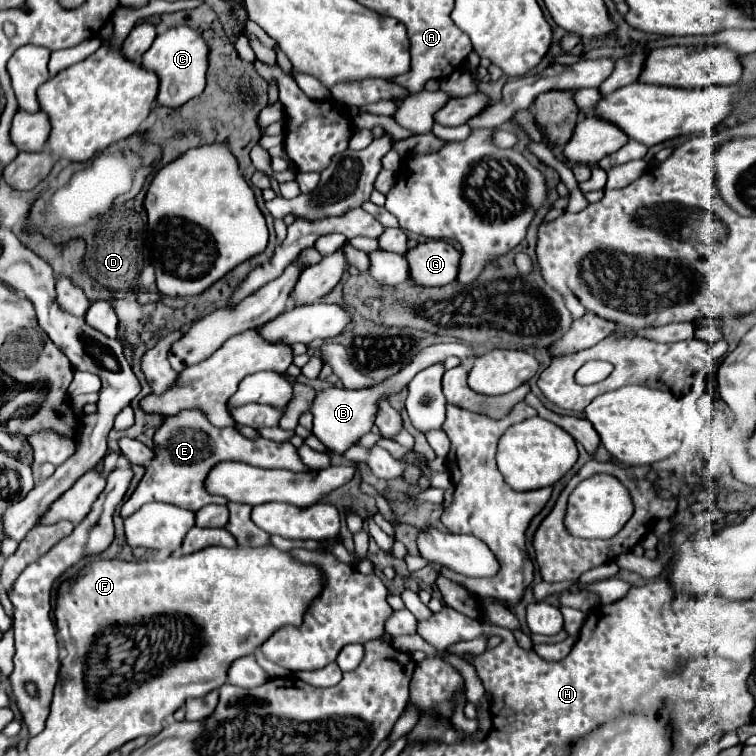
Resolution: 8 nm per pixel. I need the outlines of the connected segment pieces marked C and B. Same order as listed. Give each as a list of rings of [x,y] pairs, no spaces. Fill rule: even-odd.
[[[177,25],[157,35],[151,49],[143,55],[145,69],[153,69],[159,75],[159,95],[157,103],[165,107],[181,107],[189,99],[197,97],[205,89],[205,73],[209,65],[209,45],[201,33],[187,25]]]
[[[455,341],[455,343],[439,343],[439,345],[431,345],[427,349],[423,349],[421,353],[415,355],[415,359],[411,361],[411,365],[407,365],[405,369],[401,369],[397,375],[389,377],[387,381],[381,381],[377,383],[375,387],[371,389],[359,389],[359,391],[349,391],[349,389],[337,389],[337,387],[327,387],[325,391],[317,393],[315,401],[313,401],[313,407],[311,407],[311,413],[313,413],[313,435],[327,447],[329,453],[335,453],[335,455],[343,455],[349,447],[357,445],[357,441],[371,431],[373,427],[373,421],[375,421],[375,415],[377,415],[377,399],[381,395],[389,397],[397,391],[401,391],[403,387],[409,385],[409,381],[425,367],[433,365],[433,363],[441,363],[445,361],[451,353],[459,353],[459,351],[467,351],[467,359],[471,357],[477,357],[477,351],[467,345],[467,343],[461,343],[461,341]]]

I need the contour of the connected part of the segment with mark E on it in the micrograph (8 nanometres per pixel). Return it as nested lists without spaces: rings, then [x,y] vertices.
[[[181,411],[173,417],[165,417],[163,425],[155,433],[155,457],[145,469],[141,483],[129,501],[121,507],[121,517],[133,515],[141,505],[161,501],[189,511],[199,511],[209,503],[227,505],[225,497],[209,495],[205,489],[205,477],[219,461],[243,461],[247,465],[263,465],[269,469],[309,471],[291,443],[273,443],[261,437],[247,439],[237,429],[217,429],[199,411]]]

